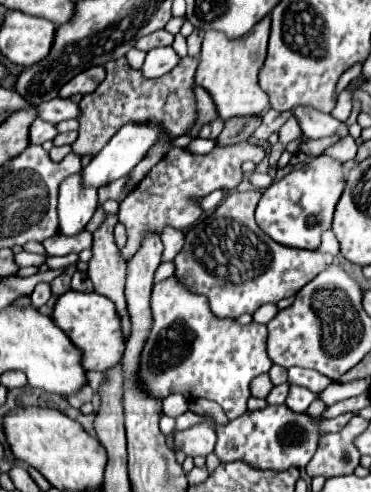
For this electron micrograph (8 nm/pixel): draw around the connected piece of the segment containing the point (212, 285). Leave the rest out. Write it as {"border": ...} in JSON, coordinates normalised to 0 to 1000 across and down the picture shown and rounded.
{"border":[[[698,386],[617,390],[574,435],[542,443],[504,472],[499,504],[466,528],[472,561],[515,593],[553,598],[585,642],[639,646],[650,638],[682,638],[720,614],[741,618],[757,606],[801,598],[898,533],[892,516],[763,500],[704,472],[682,443],[698,407]]]}

